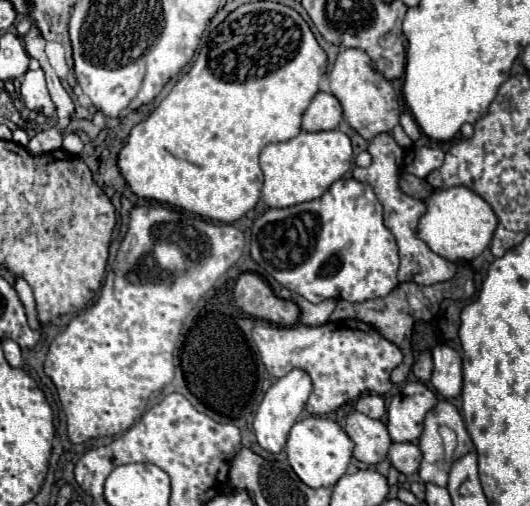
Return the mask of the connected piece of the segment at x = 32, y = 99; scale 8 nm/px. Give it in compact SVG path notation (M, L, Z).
M29 68L25 72L19 92L21 92L21 98L29 110L39 110L45 116L55 114L55 106L51 104L47 86L45 86L45 76L43 76L41 68L37 68L37 70Z

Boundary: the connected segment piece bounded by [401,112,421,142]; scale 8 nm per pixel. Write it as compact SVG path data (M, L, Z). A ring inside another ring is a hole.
M409 112L401 114L401 126L403 126L403 130L407 132L407 136L409 136L413 142L415 142L415 140L419 140L419 136L421 136L419 126L415 124L415 120L411 118L411 114L409 114Z

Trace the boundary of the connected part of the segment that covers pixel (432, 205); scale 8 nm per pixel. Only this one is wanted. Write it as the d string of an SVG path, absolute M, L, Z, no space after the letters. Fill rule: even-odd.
M453 186L453 188L447 188L447 190L433 190L429 198L425 198L425 214L419 218L419 224L417 224L417 236L435 252L435 254L441 254L443 258L451 260L451 262L469 262L473 260L475 256L479 256L489 244L491 244L491 238L493 238L493 232L497 228L497 216L495 212L491 210L491 206L479 196L475 194L471 188L467 186Z

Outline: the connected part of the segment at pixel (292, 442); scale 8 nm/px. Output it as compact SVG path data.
M307 416L291 428L285 452L291 468L307 486L311 488L333 486L349 466L349 460L353 456L353 440L337 422L319 416Z

